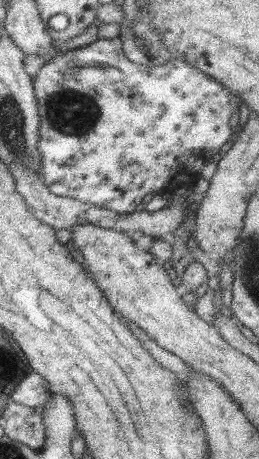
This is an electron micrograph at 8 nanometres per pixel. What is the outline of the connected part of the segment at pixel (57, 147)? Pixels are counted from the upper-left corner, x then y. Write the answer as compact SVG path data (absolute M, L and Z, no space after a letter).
M119 36L97 39L72 54L60 53L38 71L32 79L41 119L38 149L50 193L129 214L136 212L148 193L167 193L173 185L187 185L182 179L174 183L173 177L188 173L198 177L204 165L223 154L235 138L228 121L238 111L240 97L190 63L176 60L160 66L134 64L125 56Z

